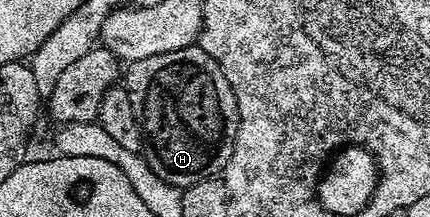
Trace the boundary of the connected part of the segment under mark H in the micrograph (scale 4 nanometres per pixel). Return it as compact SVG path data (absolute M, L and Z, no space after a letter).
M199 44L187 45L185 49L166 51L162 55L150 55L150 59L138 59L131 62L123 74L122 84L124 90L130 95L130 103L138 114L140 129L144 133L142 156L154 171L154 175L158 175L158 179L166 179L166 183L176 185L183 191L194 183L202 183L202 179L220 177L223 174L226 163L230 163L230 151L234 151L234 139L238 135L238 103L234 99L234 91L230 87L230 83L226 83L226 75L222 71L222 67L218 67L218 63L214 59L210 59L210 55L206 55L206 51L202 51Z

